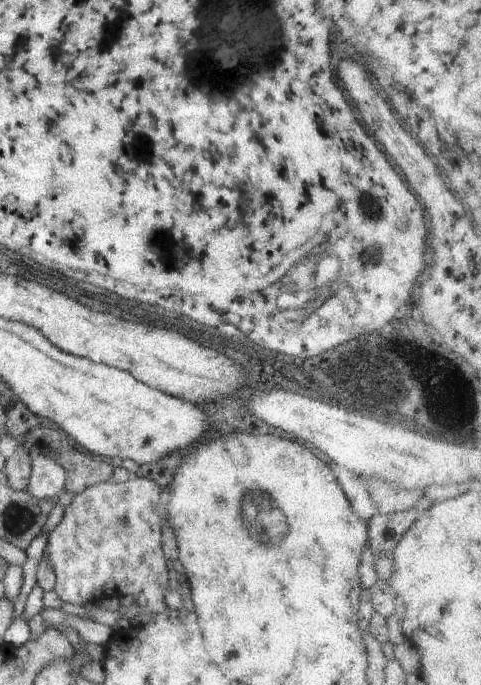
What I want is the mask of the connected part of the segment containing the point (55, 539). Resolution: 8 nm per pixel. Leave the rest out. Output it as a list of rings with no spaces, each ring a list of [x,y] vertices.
[[[131,476],[126,482],[118,483],[116,480],[108,480],[105,483],[89,486],[81,493],[73,496],[72,502],[65,508],[62,520],[50,532],[47,540],[48,560],[51,564],[52,570],[55,574],[55,587],[53,590],[58,594],[59,599],[63,602],[70,602],[70,604],[94,603],[100,600],[104,601],[108,598],[120,598],[123,596],[132,596],[138,608],[138,614],[152,612],[152,614],[160,615],[167,614],[169,609],[164,603],[164,593],[168,588],[168,566],[166,565],[166,557],[162,550],[161,541],[161,516],[157,511],[157,507],[164,497],[164,493],[158,487],[154,480],[148,478],[136,478]]]

